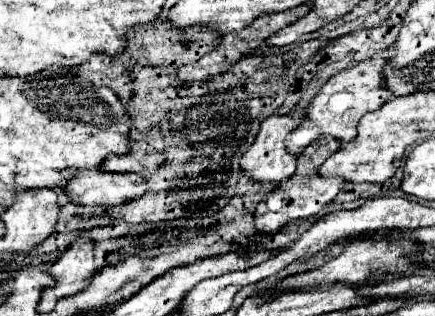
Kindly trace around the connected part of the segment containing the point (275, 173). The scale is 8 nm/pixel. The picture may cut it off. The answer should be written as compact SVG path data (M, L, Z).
M273 114L269 116L267 120L261 122L261 130L259 130L259 136L255 138L253 146L245 152L245 156L241 158L241 170L245 176L253 178L253 180L259 180L259 182L273 182L273 184L279 184L281 180L289 180L295 172L295 166L297 166L297 156L287 152L283 140L285 136L295 130L301 122L305 120L305 114L303 116L279 116L279 114Z

